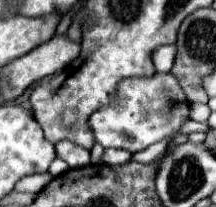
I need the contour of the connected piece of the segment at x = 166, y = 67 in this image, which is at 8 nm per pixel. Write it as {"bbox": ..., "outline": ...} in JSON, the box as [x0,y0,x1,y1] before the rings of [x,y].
{"bbox":[154,46,176,72],"outline":[[[160,46],[158,50],[154,50],[154,66],[158,72],[170,72],[172,64],[174,64],[174,56],[176,56],[176,46]]]}

